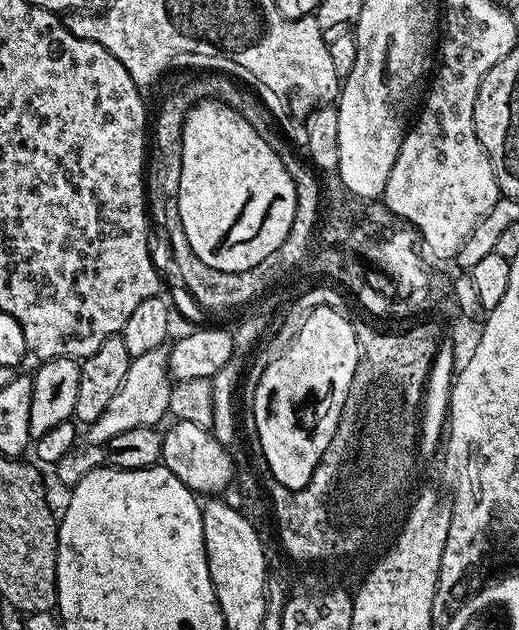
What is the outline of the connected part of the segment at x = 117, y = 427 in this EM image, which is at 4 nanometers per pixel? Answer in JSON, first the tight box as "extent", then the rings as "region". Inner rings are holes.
{"extent":[84,346,171,448],"region":[[[166,346],[144,352],[144,356],[139,358],[131,358],[128,376],[124,376],[120,392],[109,402],[108,408],[104,408],[100,418],[85,427],[84,438],[92,445],[102,448],[108,440],[112,440],[112,436],[128,432],[128,428],[157,427],[158,421],[167,417],[171,387],[170,351]]]}

